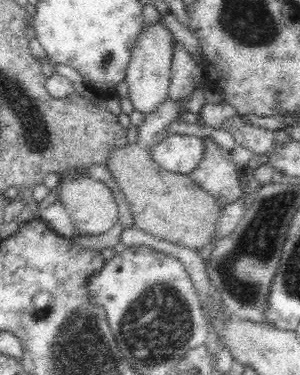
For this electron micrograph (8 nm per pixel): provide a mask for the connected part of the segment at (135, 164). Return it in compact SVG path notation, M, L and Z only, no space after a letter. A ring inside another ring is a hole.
M127 142L124 147L114 149L108 155L105 165L118 184L123 201L129 206L136 228L141 229L144 233L180 244L194 251L197 251L198 248L206 245L211 240L211 237L215 234L215 225L218 225L218 221L220 221L224 206L220 208L216 204L218 200L207 191L204 191L195 181L192 181L189 174L179 174L165 170L160 164L156 164L154 158L151 158L150 147L144 147L138 142Z

